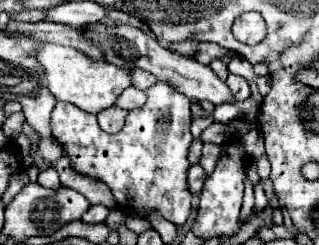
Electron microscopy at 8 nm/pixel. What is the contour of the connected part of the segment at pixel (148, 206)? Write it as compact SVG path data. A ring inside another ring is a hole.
M156 81L146 89L146 103L128 111L122 131L114 135L106 133L100 129L96 115L70 103L56 103L52 111L52 135L64 147L78 173L100 179L112 189L120 209L136 215L158 211L174 225L182 225L190 215L192 201L186 187L186 169L190 167L186 155L192 143L190 121L190 99L178 93L174 85Z

